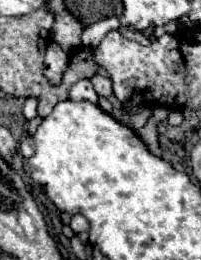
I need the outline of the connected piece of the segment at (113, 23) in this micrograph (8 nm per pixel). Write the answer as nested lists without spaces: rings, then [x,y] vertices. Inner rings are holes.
[[[111,17],[89,25],[81,35],[82,45],[94,49],[101,43],[103,37],[113,29],[119,29],[121,26],[118,17]]]

